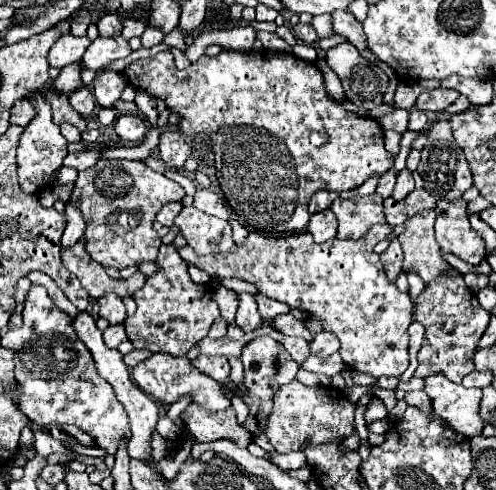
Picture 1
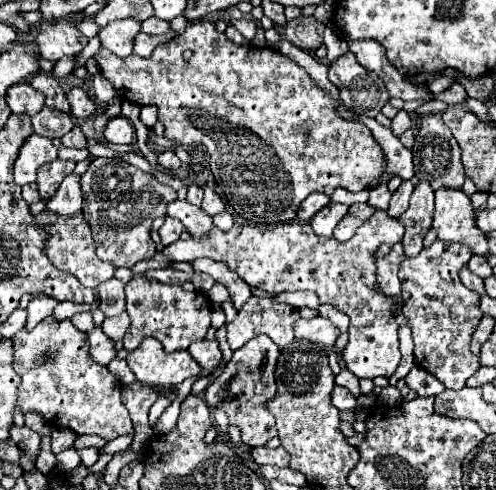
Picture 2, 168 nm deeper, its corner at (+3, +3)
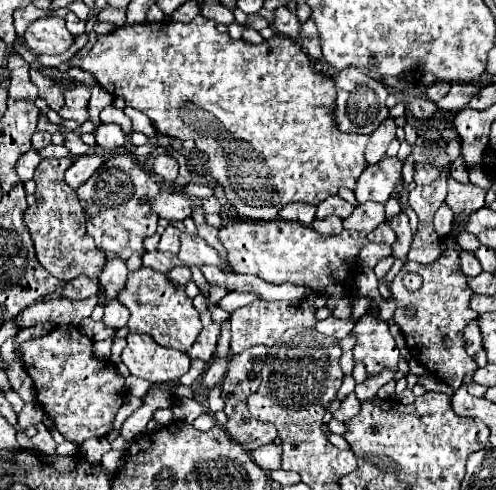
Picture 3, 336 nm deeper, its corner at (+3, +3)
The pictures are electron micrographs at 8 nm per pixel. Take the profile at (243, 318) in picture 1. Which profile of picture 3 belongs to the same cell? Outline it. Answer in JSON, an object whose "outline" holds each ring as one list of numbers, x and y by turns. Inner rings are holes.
{"outline":[[170,222,174,228,180,230,180,242,182,242,182,248,180,248,180,254,178,258,186,264,192,264,192,266,204,266,204,264,214,264,218,266,220,270,224,272,230,272,230,268,220,260,218,252,214,248,210,248,198,234,188,234,184,224,182,222]]}

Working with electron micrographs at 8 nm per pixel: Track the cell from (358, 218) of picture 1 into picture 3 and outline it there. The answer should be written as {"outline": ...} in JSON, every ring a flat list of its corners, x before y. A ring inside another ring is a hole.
{"outline":[[328,216,328,218,324,218,324,220,314,218,310,226,312,226,314,230,318,230,320,234,326,234,326,236,330,236,330,234,340,234,340,232,342,232,342,220,340,220,338,216]]}

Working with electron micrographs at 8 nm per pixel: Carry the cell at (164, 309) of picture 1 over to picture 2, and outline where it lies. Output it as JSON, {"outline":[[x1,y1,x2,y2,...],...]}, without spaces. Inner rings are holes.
{"outline":[[138,274,126,284,126,312,132,320,122,340,126,352,134,352,144,338,156,338,162,342,166,352,174,352,188,350,192,342,206,336,210,328,212,306,210,300,198,290,188,292,178,284,162,284]]}

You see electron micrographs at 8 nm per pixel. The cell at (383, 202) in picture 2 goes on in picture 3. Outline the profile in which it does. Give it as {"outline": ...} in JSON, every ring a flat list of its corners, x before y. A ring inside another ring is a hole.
{"outline":[[368,202,368,204,354,208,354,212,344,220,344,228,348,228,348,230,374,230,382,222,384,222,382,204]]}

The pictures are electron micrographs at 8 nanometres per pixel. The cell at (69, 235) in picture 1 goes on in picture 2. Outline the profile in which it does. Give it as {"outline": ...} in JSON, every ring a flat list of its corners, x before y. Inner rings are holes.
{"outline":[[66,176,56,190,56,194,48,200,48,210,58,216,76,216,82,210,82,192,80,192,80,176]]}

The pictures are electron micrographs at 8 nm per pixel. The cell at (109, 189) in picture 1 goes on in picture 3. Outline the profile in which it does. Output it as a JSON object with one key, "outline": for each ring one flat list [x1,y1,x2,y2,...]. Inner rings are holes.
{"outline":[[116,154,86,180,78,190,80,204,86,212,86,232,96,240,96,246,108,258,128,260,134,252,144,252,144,238,156,232,158,214,152,212,150,202,160,192,156,180,146,174,130,154]]}

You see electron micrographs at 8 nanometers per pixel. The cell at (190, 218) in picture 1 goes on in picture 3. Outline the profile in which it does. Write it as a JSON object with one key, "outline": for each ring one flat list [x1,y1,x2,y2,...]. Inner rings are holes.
{"outline":[[162,190,154,204,152,204,154,212,164,218,164,220,184,220,190,216,192,212,192,206,190,206,190,200,184,196,184,194,178,194,178,192,172,192,172,190]]}

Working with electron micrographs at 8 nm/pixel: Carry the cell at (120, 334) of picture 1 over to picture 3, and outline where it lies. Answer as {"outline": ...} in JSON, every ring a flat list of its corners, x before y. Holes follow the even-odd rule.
{"outline":[[110,300,104,306,104,318,102,318,102,322,108,324,108,326,122,328,128,322,128,316,130,316,130,312,126,312,126,306,122,306,118,300]]}

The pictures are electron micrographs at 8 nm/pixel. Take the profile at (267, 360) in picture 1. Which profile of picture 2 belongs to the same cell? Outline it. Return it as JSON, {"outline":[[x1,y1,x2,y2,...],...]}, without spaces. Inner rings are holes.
{"outline":[[254,336,238,348,230,362,226,362,216,380,212,380,204,392,204,400,212,408,220,408,228,414,230,424,238,426,242,432,242,440,250,446,264,446,270,438,276,436,274,428,274,414,266,408,266,404,274,398,276,392,276,376,274,364,278,362,280,348,268,336]]}

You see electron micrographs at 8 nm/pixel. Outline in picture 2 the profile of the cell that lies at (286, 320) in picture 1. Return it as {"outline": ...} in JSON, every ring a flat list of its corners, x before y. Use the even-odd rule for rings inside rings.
{"outline":[[316,316,316,318,310,318,310,320,296,320,294,322,294,336,298,340,310,340,314,344,324,344,326,350,330,350,338,338,338,328,328,320,328,318,322,318,322,316]]}

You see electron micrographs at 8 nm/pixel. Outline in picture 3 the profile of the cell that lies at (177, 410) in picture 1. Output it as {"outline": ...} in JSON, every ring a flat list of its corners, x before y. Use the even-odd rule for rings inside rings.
{"outline":[[228,356,218,358,218,360,206,370,206,374,202,376,202,382,204,382,208,388,212,388,214,384,220,384,220,382,224,380,226,370,228,370]]}

